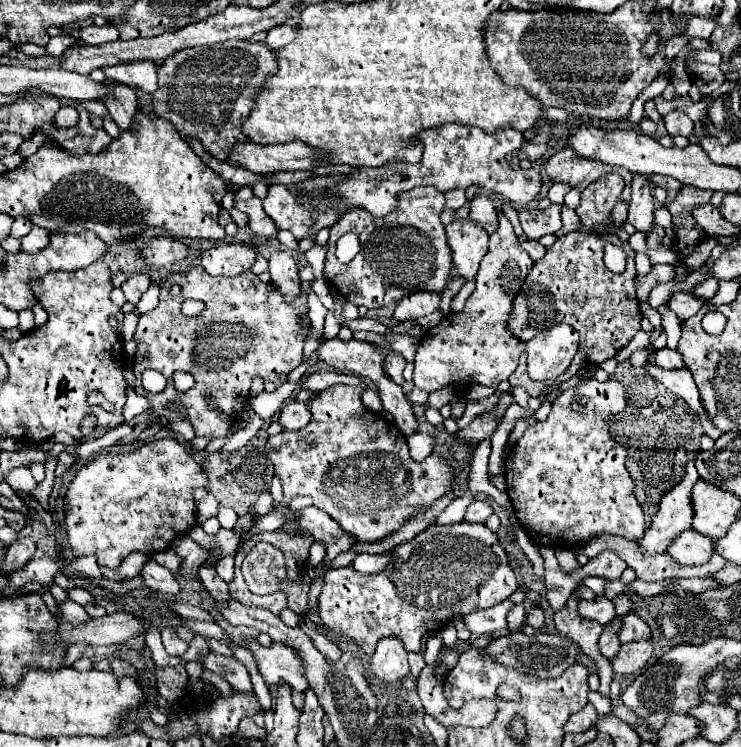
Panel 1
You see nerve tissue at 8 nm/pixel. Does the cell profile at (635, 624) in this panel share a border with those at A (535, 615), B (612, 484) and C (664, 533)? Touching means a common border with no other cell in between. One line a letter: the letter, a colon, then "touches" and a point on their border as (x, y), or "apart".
A: apart
B: apart
C: apart

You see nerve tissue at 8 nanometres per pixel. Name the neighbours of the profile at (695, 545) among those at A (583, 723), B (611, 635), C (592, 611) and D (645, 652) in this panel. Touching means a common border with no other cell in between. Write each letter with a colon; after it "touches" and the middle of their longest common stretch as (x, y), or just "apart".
A: apart
B: apart
C: apart
D: apart

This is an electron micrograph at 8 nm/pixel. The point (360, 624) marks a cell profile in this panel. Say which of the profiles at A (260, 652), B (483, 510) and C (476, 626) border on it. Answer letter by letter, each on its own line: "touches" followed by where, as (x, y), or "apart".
A: apart
B: touches (474, 522)
C: touches (486, 608)

